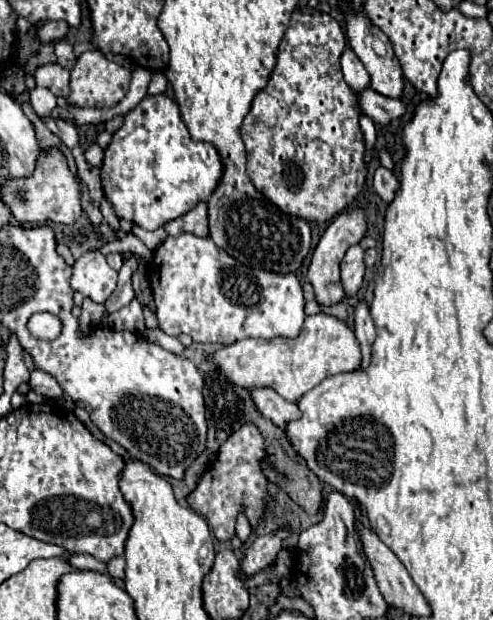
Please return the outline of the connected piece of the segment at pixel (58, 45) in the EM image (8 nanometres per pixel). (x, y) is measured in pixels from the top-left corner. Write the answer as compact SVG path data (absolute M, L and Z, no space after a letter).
M63 39L54 41L52 43L58 64L69 70L72 69L77 60L73 53L72 46Z

